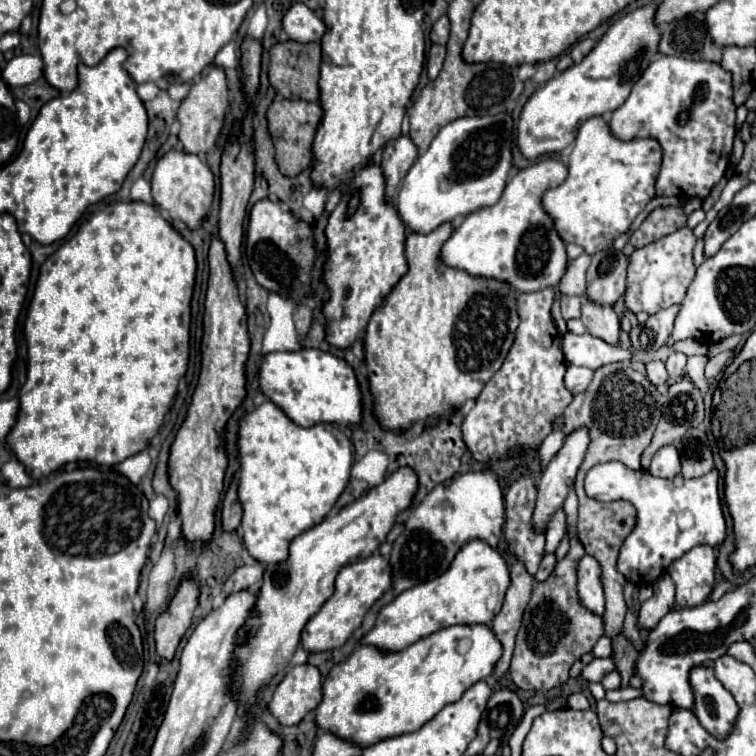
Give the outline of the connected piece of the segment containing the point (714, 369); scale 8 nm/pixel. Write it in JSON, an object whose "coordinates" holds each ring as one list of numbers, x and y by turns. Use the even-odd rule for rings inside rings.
{"coordinates":[[725,351,725,353,719,353,719,355,711,357,709,363,707,363,707,367,705,367,705,377,707,377,707,379,717,377,717,375,725,369,725,365,727,365,727,361,729,361,731,357,733,357,733,351]]}

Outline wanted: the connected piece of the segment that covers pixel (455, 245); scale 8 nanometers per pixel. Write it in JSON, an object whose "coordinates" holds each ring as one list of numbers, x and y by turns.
{"coordinates":[[541,159,505,185,501,199,465,217,441,249,441,261,449,267,469,271,469,275,501,279,515,291,539,291,557,287,567,269,565,243,557,235,551,217,541,207,541,197,549,187,557,187,567,177,567,167,557,159]]}

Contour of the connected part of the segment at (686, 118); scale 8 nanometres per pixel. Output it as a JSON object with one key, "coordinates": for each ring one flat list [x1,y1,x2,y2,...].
{"coordinates":[[661,55,657,61,649,63,649,67,643,71,641,79,633,85,627,101,613,111,609,119,609,129,621,141,645,139,645,137,657,139,657,143,663,149,663,161,655,181,655,191,659,197,675,195,679,199,691,199,691,197,705,199,711,187,721,181,733,149,735,103,733,103,731,73,723,71,723,67,717,63,687,61,683,57]]}

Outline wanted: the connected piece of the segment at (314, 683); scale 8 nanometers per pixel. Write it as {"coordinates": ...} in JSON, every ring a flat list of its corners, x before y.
{"coordinates":[[305,663,291,667,275,687,267,709,281,725,297,725,321,703,321,673]]}

